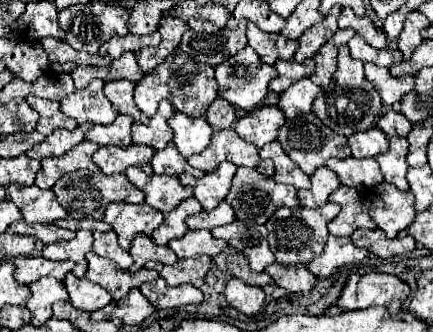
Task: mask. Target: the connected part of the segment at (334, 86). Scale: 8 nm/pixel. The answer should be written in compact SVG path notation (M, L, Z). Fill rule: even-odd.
M342 45L338 51L338 71L334 73L330 85L324 87L324 91L314 99L314 107L312 107L314 115L320 117L324 125L332 127L338 135L344 135L344 137L358 133L358 131L368 131L370 127L374 127L374 123L382 111L380 95L366 81L362 65L364 65L362 61L354 61L350 57L348 45Z

